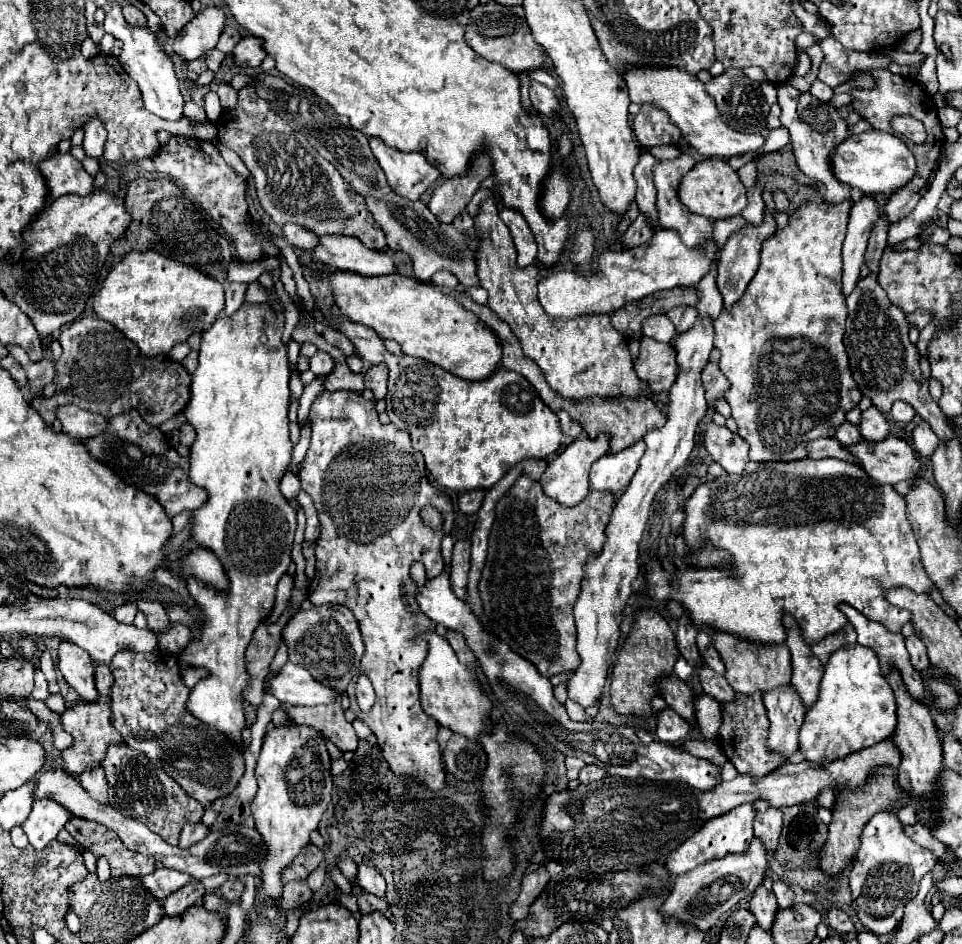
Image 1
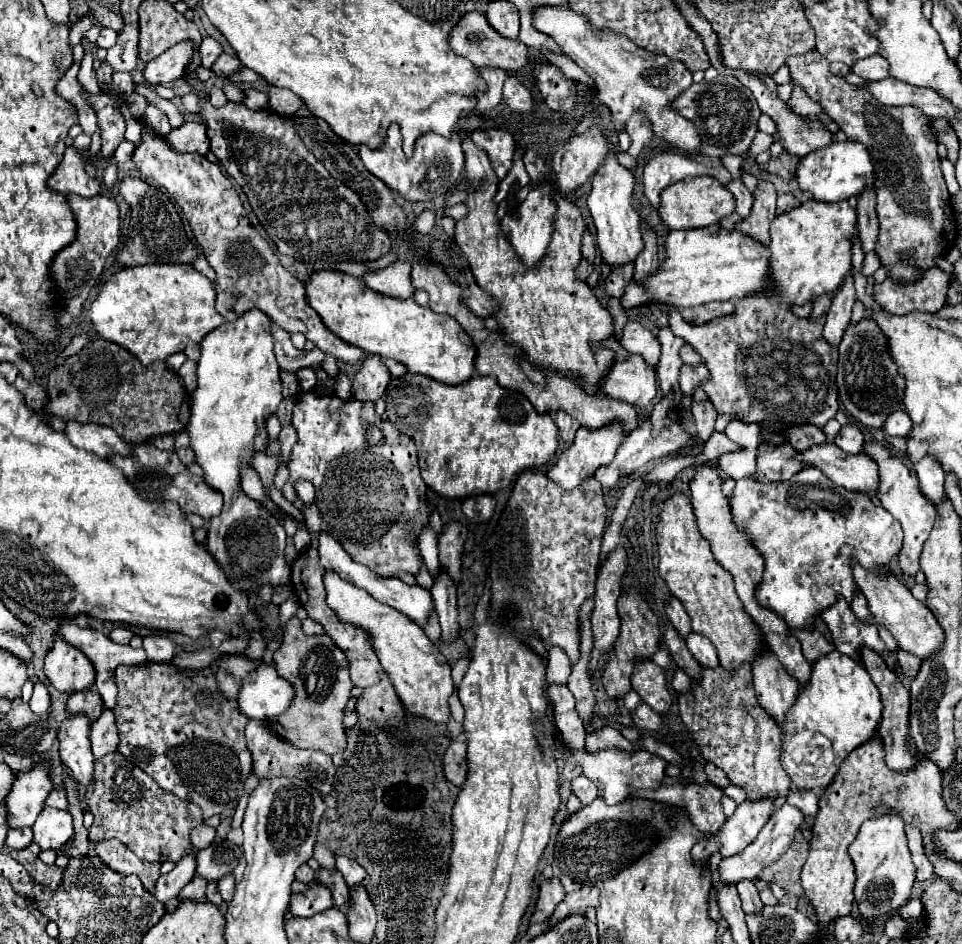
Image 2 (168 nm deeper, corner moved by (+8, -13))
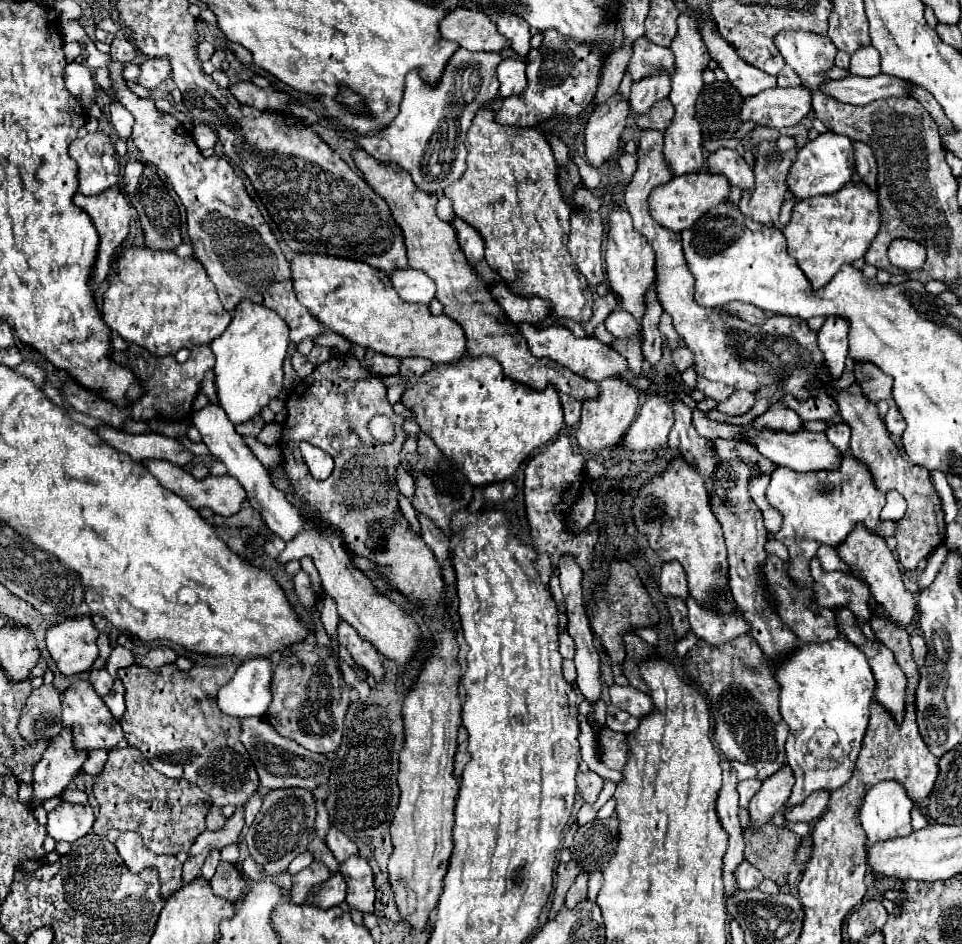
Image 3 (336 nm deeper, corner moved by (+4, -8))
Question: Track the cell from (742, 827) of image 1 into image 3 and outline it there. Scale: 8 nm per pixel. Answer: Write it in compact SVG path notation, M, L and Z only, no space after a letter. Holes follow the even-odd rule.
M785 765L779 773L763 781L761 789L749 801L749 829L759 829L767 825L775 813L781 813L785 809L785 803L791 797L793 781L795 777L789 765Z

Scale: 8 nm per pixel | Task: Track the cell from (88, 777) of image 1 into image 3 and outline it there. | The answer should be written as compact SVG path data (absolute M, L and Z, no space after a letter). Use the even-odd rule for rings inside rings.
M77 681L63 693L63 725L73 733L73 747L77 751L99 749L101 745L119 745L125 741L123 731L119 729L119 721L111 717L111 711L103 703L103 699L93 693L89 681Z

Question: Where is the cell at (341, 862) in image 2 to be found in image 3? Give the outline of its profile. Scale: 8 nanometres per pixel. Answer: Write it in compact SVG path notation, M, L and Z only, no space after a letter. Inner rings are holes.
M335 827L329 829L325 843L327 843L327 847L331 849L331 853L337 857L337 861L341 861L341 863L343 863L345 859L349 859L349 857L353 857L353 855L359 853L357 845L355 845L345 833L341 833L341 831L335 829Z

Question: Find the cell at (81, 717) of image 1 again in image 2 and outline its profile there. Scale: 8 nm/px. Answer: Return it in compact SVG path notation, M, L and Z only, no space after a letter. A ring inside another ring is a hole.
M95 686L91 690L75 692L67 702L67 714L87 714L91 720L99 718L103 712L103 700L99 698L99 692Z

